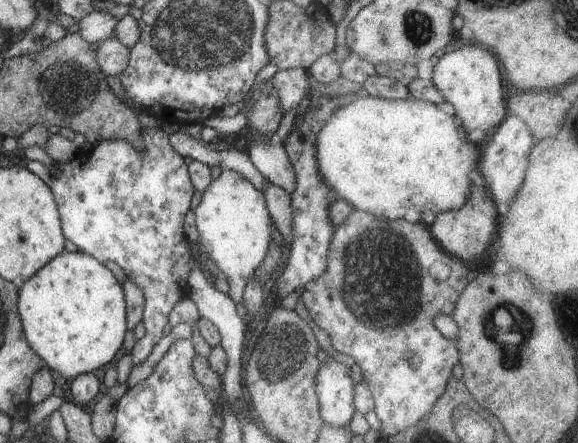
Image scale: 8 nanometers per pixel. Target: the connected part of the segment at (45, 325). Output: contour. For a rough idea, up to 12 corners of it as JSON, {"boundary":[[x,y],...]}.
{"boundary":[[64,251],[20,286],[26,342],[68,380],[108,366],[123,286]]}

